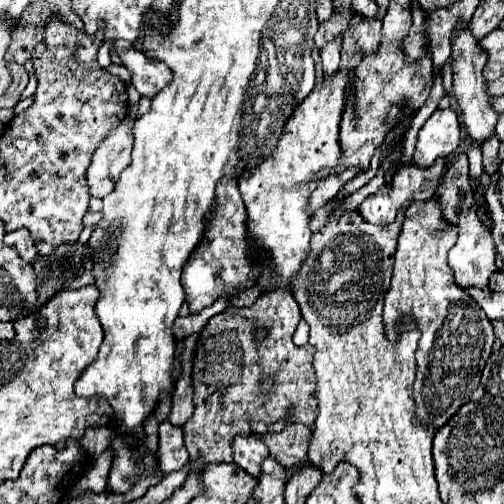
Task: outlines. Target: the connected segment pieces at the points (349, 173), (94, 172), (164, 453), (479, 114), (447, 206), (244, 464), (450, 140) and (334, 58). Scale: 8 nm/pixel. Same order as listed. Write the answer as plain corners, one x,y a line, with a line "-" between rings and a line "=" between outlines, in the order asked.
343,169
343,171
339,171
341,175
329,175
329,177
325,177
325,179
321,179
321,183
319,183
319,189
315,189
315,193
311,195
311,213
315,213
317,209
321,209
329,199
333,199
337,193
339,193
339,189
343,189
343,185
347,183
347,181
351,181
357,173
361,173
359,169
=
133,85
127,87
127,93
129,93
129,113
127,113
123,125
119,125
119,129
115,129
115,133
111,133
97,147
97,151
93,153
91,165
87,169
87,185
89,185
91,197
103,199
107,193
111,193
121,171
131,161
131,143
133,143
131,125
135,121
133,111
139,101
139,93
135,91
=
169,421
159,425
159,467
165,473
183,469
189,461
189,453
183,443
183,429
173,427
=
469,23
457,25
451,37
451,69
453,69
453,97
461,107
461,119
469,137
477,143
485,143
495,135
497,113
491,107
493,97
487,93
487,81
483,77
483,67
487,65
487,51
479,45
479,39
471,33
=
463,153
447,167
447,171
441,179
439,191
437,191
445,217
459,227
457,245
449,253
449,267
453,269
453,277
461,287
465,287
465,289
475,287
475,289
481,289
481,291
489,291
489,277
497,271
497,265
495,265
497,245
491,237
491,231
487,227
483,227
479,217
475,215
473,189
469,185
467,169
469,169
469,161
467,161
467,155
=
249,435
249,437
235,437
231,447
233,447
233,461
241,469
245,469
249,475
259,477
261,463
269,455
269,449
265,447
265,443
255,439
253,435
=
437,109
421,127
415,149
415,163
431,167
437,157
447,157
461,141
459,119
453,109
=
335,37
331,43
327,43
321,49
321,61
323,61
323,77
331,77
335,75
335,71
339,69
339,51
341,51
341,41
339,37

